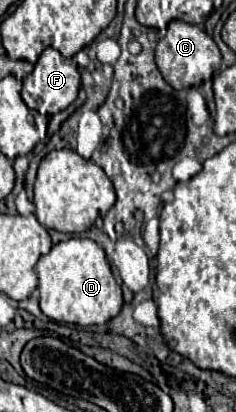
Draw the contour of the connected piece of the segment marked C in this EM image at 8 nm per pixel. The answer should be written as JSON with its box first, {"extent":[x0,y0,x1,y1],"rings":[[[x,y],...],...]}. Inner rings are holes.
{"extent":[156,21,220,89],"rings":[[[172,21],[166,35],[158,41],[156,65],[168,85],[174,89],[190,89],[212,80],[214,71],[220,67],[220,51],[212,37],[208,37],[200,27],[186,21]]]}

